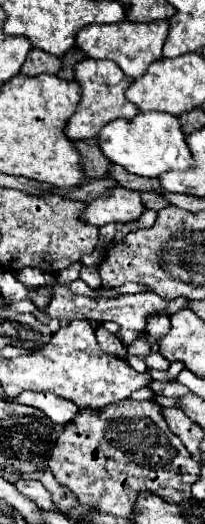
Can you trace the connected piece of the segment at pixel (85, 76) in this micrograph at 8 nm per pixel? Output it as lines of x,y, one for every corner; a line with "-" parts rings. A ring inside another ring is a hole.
84,59
74,65
74,79
80,85
80,103
76,107
76,113
68,119
68,125
64,127
68,139
78,141
78,139
96,137
106,123
120,119
120,117
132,119
136,113
140,113
136,105
124,97
124,91
132,81
122,73
122,69
116,63
108,59
106,61

